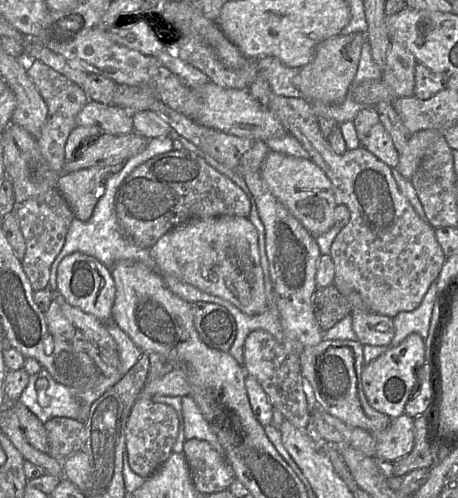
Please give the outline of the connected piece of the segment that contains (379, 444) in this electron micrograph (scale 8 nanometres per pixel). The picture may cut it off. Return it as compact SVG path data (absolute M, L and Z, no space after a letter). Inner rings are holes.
M404 412L388 427L370 432L376 441L375 460L391 462L408 455L414 446L414 418Z

